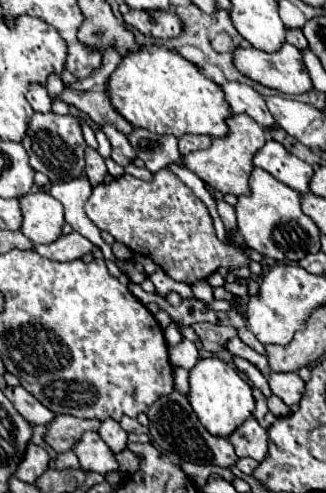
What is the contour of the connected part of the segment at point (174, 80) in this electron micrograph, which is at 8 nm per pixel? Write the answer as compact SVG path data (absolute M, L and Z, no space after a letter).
M144 46L138 52L124 56L108 78L106 88L114 108L136 128L156 134L172 134L176 138L184 134L222 138L228 134L226 120L232 116L232 110L224 98L224 90L176 50Z

